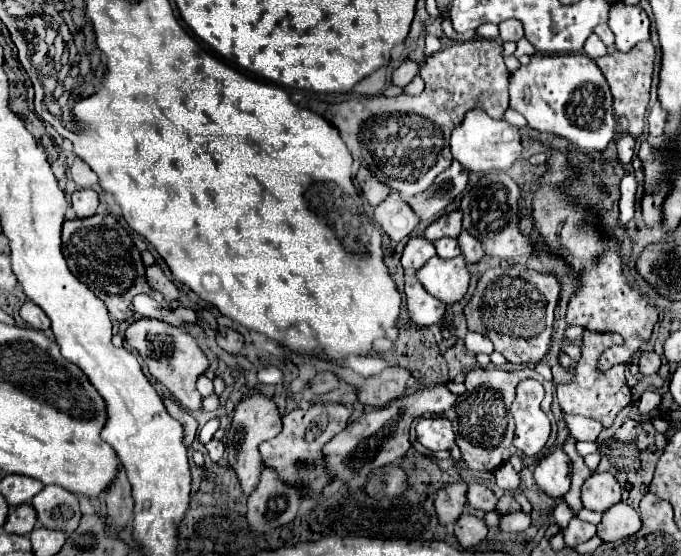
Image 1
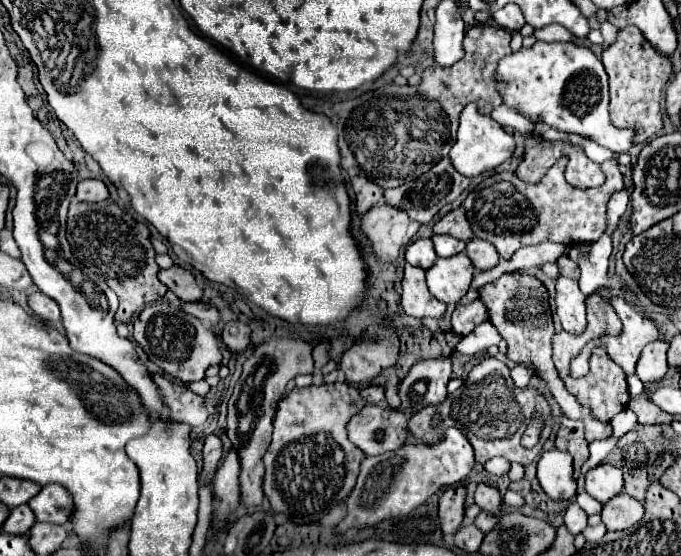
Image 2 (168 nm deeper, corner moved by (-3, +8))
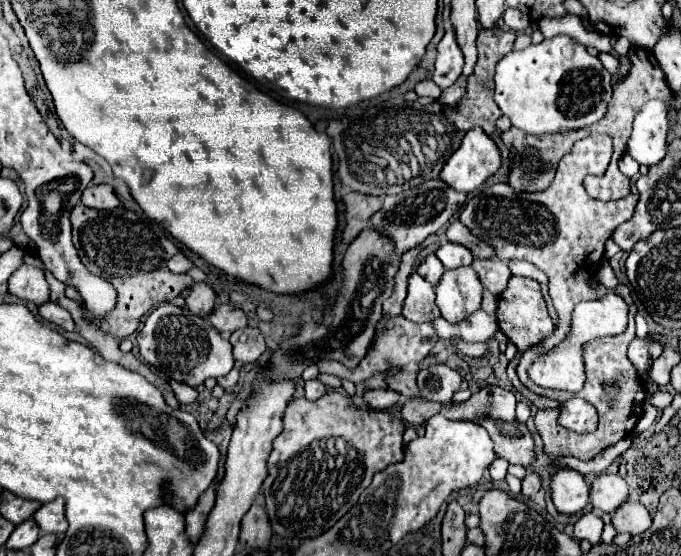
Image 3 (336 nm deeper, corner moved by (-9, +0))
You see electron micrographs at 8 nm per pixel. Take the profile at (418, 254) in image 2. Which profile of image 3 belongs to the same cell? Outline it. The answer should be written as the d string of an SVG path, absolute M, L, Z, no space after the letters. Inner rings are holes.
M428 255L416 269L426 281L430 281L432 285L438 285L442 273L444 273L444 267L440 265L440 259L436 255Z

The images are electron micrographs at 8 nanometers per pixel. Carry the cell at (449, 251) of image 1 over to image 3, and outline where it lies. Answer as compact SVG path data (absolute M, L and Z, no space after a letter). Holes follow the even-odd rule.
M444 243L436 251L436 257L442 261L442 265L446 269L456 269L456 267L462 267L462 265L470 265L472 263L470 249L466 249L464 245L456 245L456 243Z

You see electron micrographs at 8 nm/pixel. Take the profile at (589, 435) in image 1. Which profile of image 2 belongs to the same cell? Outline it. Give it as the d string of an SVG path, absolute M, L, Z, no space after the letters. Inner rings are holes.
M514 271L514 273L504 273L500 279L480 287L478 293L490 311L492 325L498 329L502 339L508 343L508 353L506 353L508 359L514 361L516 365L524 365L524 367L532 369L534 371L532 375L538 375L540 379L546 381L550 393L562 407L562 413L570 419L584 421L588 441L606 439L612 433L612 425L592 419L590 411L586 407L582 407L574 397L570 397L570 393L566 391L566 387L560 381L555 369L552 361L552 343L550 343L552 335L554 335L554 325L552 325L552 313L550 313L550 305L548 305L548 291L542 285L542 281L538 281L534 275L530 275L526 271Z

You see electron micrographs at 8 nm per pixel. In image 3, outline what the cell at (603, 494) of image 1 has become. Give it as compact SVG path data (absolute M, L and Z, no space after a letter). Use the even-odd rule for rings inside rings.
M598 475L590 489L592 505L604 513L614 513L628 499L628 485L620 475Z

